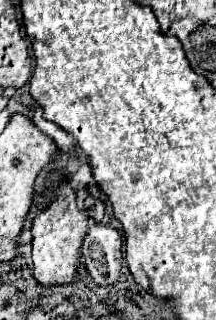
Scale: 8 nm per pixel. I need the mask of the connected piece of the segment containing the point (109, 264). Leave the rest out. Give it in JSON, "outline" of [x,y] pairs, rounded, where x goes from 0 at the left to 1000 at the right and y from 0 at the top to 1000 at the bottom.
{"outline":[[[417,691],[370,803],[454,891],[519,891],[546,878],[565,809],[556,766],[565,741],[528,709]]]}

